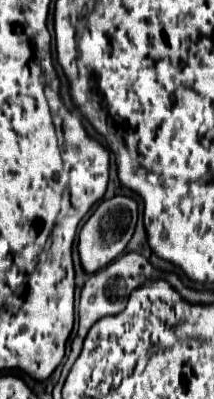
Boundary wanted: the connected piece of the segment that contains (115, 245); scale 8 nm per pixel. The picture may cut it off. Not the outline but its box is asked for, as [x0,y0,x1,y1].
[78,195,138,275]

